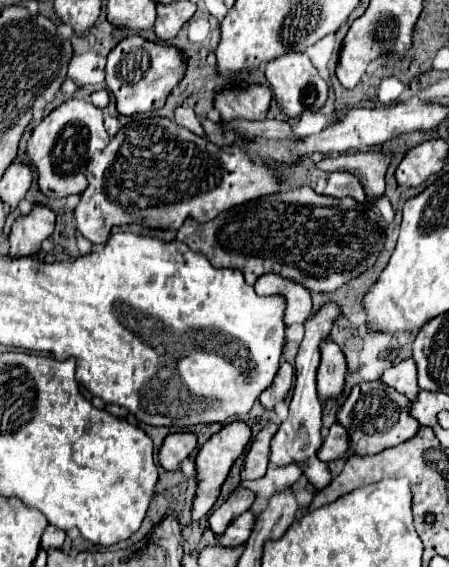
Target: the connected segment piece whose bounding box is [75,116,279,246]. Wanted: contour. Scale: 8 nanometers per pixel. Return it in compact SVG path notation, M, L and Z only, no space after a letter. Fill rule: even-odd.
M155 116L155 118L139 118L139 120L131 120L129 124L125 124L113 138L111 142L107 144L105 150L101 150L91 162L89 162L89 186L87 190L81 194L81 202L77 204L75 208L75 222L77 222L77 232L81 232L93 246L99 246L99 244L105 244L107 238L109 238L109 232L113 226L123 226L123 224L141 224L141 226L147 226L147 228L175 228L179 230L181 224L187 220L187 218L193 218L197 222L207 222L207 220L213 220L215 216L219 216L219 212L225 212L227 208L233 208L233 206L239 206L247 200L255 200L259 196L267 196L271 192L277 192L279 190L279 176L263 166L263 164L257 164L253 160L249 160L249 156L243 156L243 150L237 146L237 144L229 144L229 146L215 146L213 142L209 142L207 138L199 138L195 136L193 132L189 132L187 128L175 124L173 120L169 118L163 118L163 116Z

